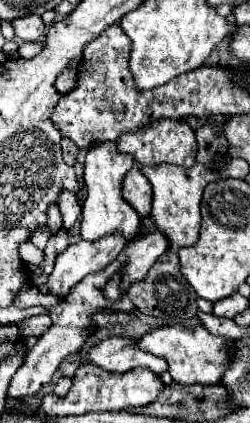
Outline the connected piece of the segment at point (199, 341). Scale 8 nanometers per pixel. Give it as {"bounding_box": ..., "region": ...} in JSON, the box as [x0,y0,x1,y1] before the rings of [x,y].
{"bounding_box":[136,325,232,385],"region":[[[164,325],[156,327],[148,333],[144,333],[138,341],[136,347],[140,351],[148,351],[152,355],[158,355],[166,359],[168,363],[168,373],[172,375],[174,383],[180,385],[214,385],[220,381],[222,371],[228,369],[230,355],[232,355],[232,343],[222,337],[210,335],[202,325],[194,327],[184,327],[184,325]]]}

